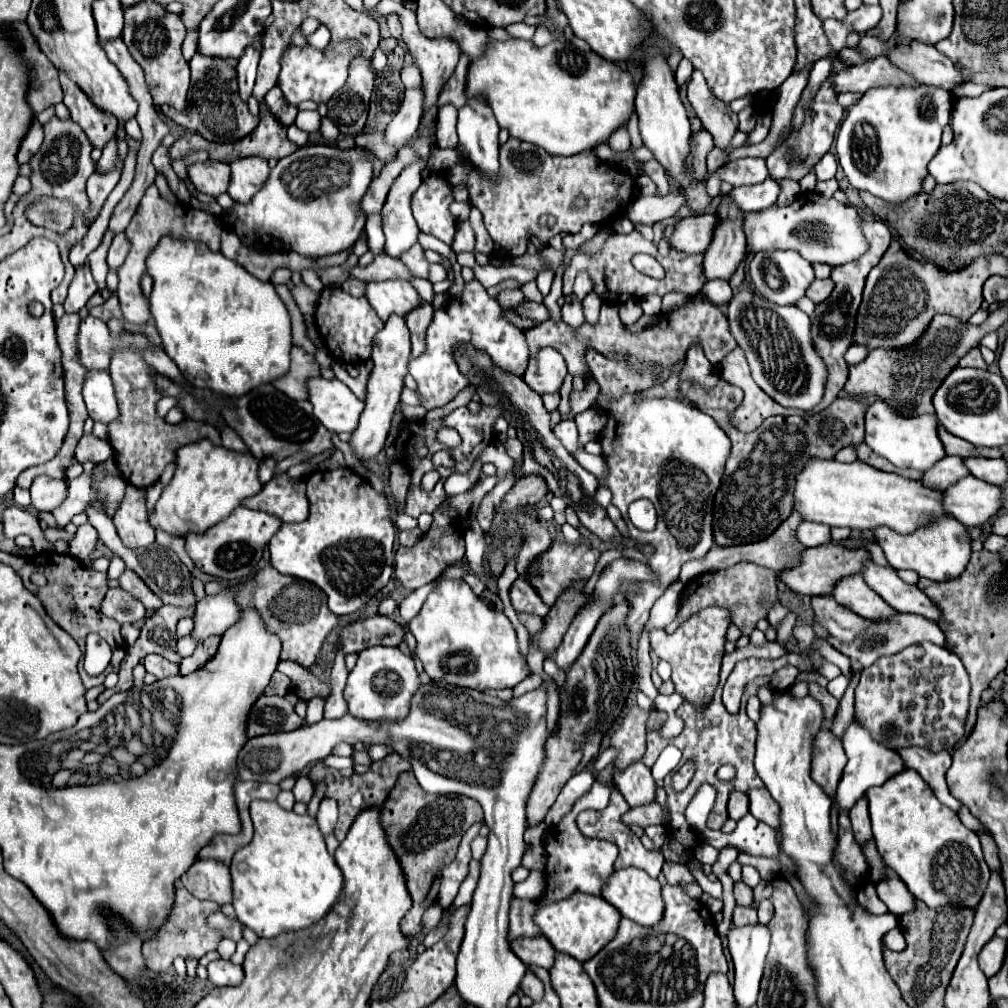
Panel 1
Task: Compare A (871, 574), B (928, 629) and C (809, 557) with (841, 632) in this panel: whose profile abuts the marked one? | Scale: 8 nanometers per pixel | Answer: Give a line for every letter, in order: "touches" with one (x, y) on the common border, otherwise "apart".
A: apart
B: touches (852, 639)
C: touches (821, 594)

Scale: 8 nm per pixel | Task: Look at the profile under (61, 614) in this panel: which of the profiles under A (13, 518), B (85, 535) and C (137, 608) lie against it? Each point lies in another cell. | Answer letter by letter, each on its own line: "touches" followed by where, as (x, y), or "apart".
A: touches (45, 552)
B: touches (74, 556)
C: touches (106, 615)

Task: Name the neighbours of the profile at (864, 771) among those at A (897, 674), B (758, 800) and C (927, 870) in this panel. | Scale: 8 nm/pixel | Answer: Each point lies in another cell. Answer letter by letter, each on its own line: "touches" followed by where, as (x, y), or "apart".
A: touches (873, 736)
B: apart
C: touches (884, 781)

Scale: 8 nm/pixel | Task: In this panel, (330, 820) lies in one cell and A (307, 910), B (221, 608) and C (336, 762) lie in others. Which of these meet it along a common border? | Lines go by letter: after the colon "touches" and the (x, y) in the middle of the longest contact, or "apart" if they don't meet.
A: touches (319, 828)
B: apart
C: apart

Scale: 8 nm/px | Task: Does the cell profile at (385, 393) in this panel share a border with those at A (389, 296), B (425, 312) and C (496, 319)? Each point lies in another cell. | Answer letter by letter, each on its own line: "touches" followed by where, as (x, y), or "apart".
A: touches (394, 313)
B: touches (408, 334)
C: touches (407, 364)

